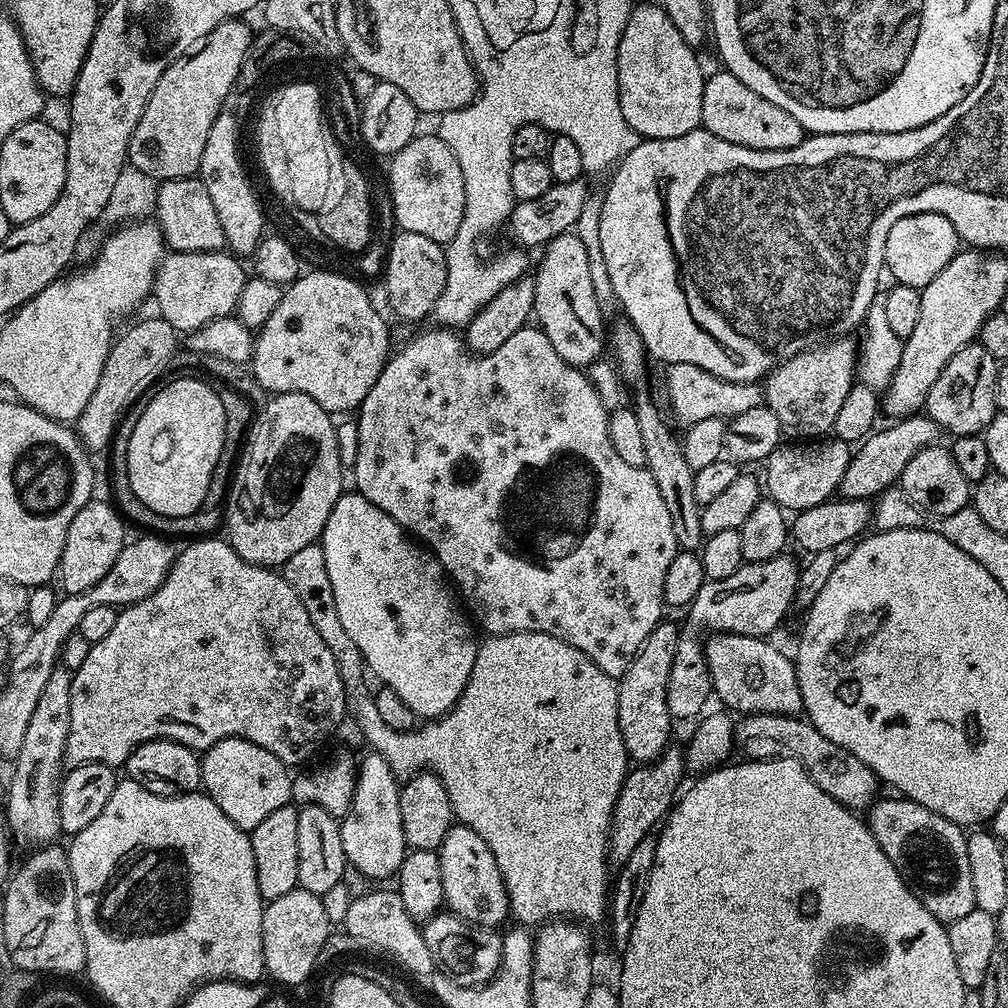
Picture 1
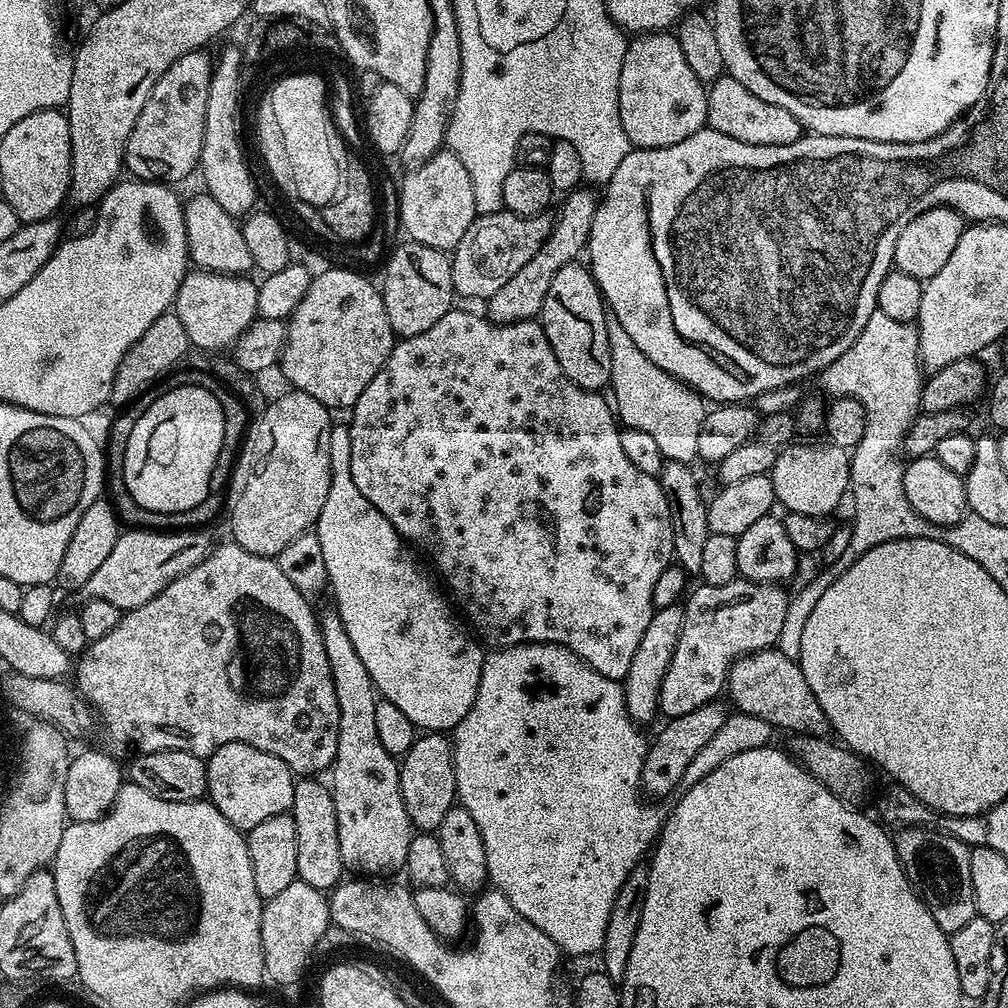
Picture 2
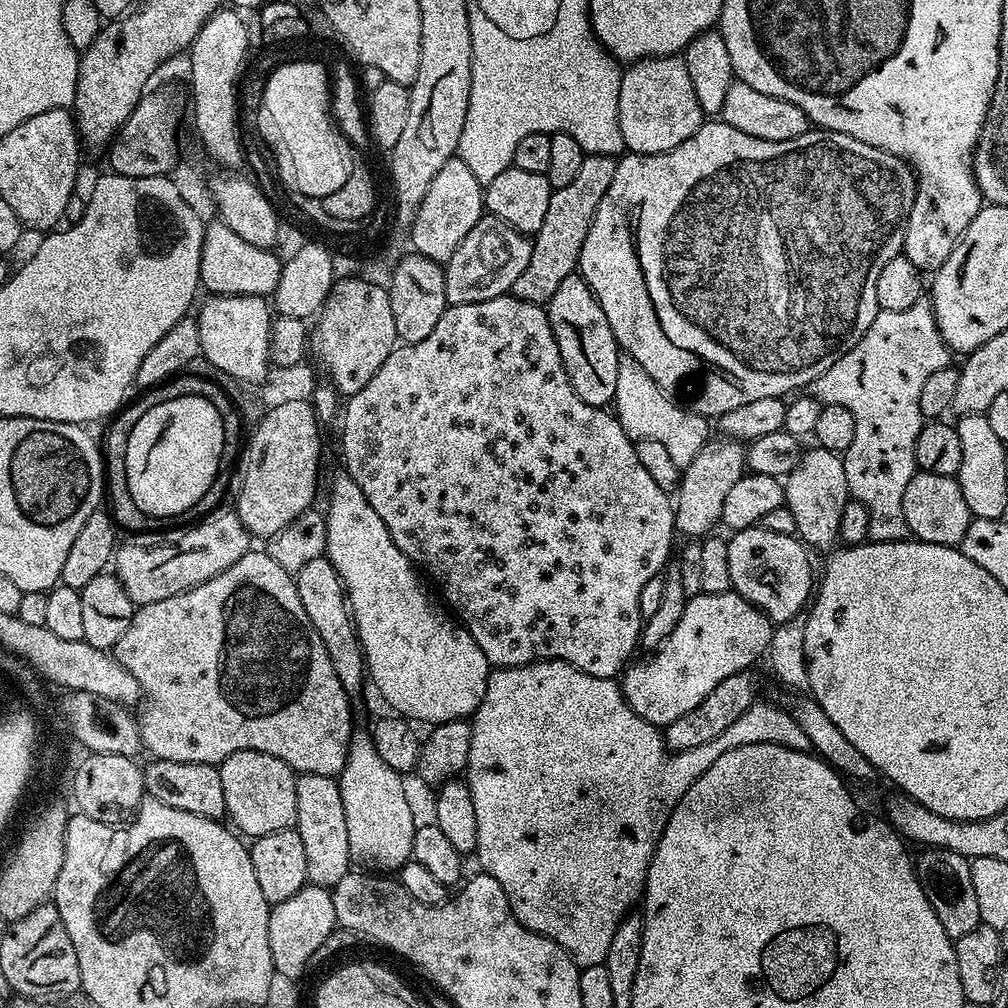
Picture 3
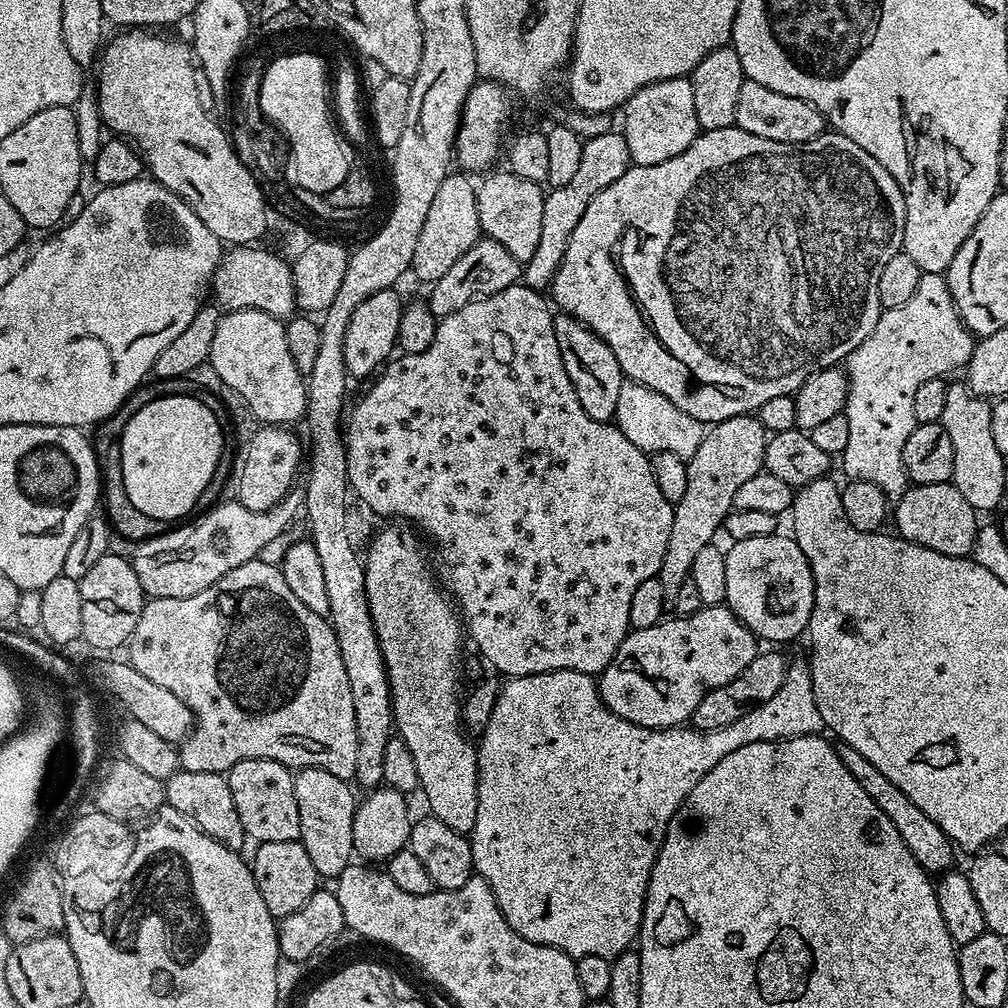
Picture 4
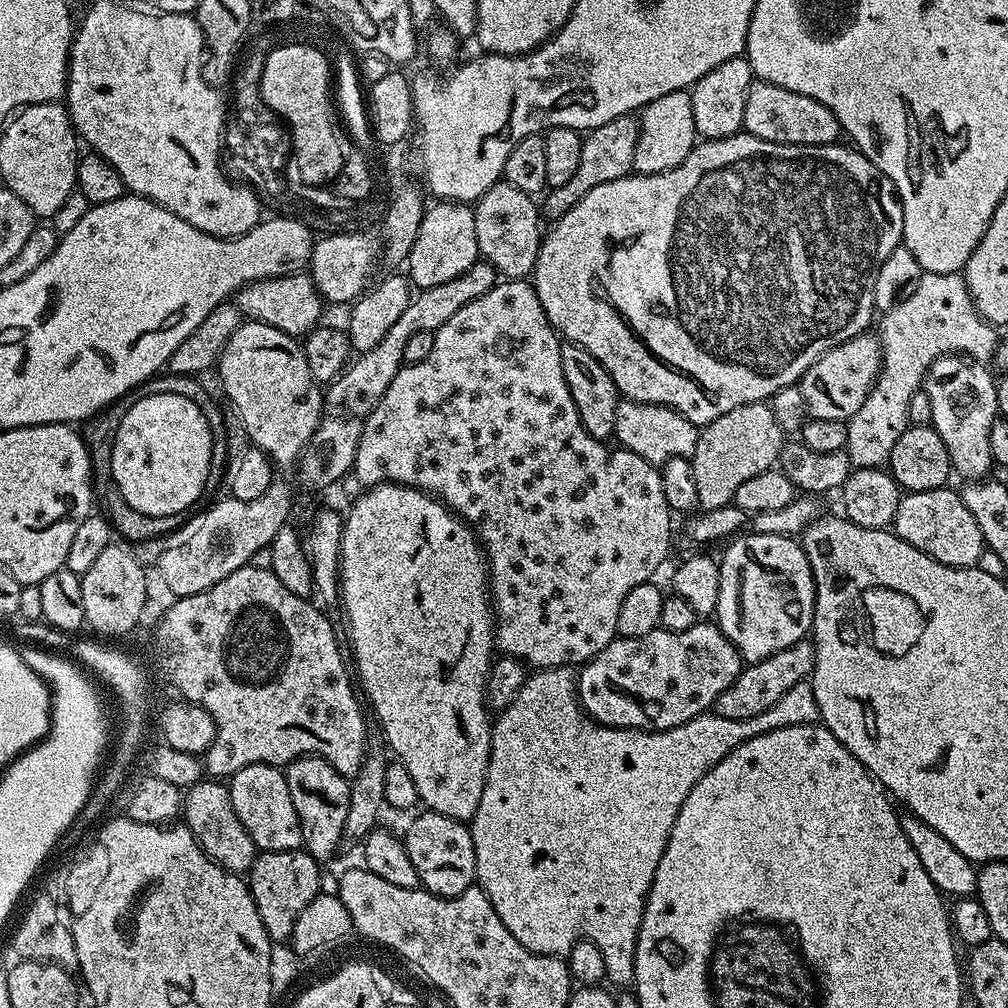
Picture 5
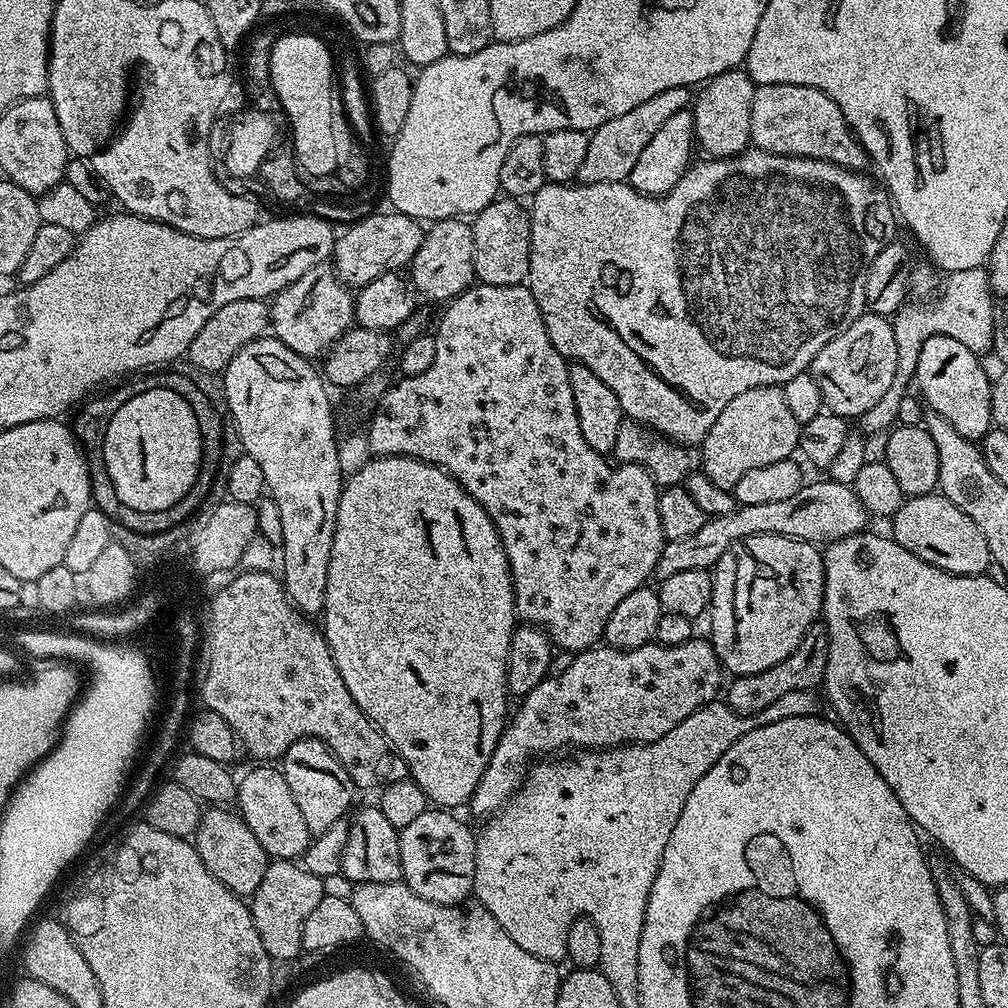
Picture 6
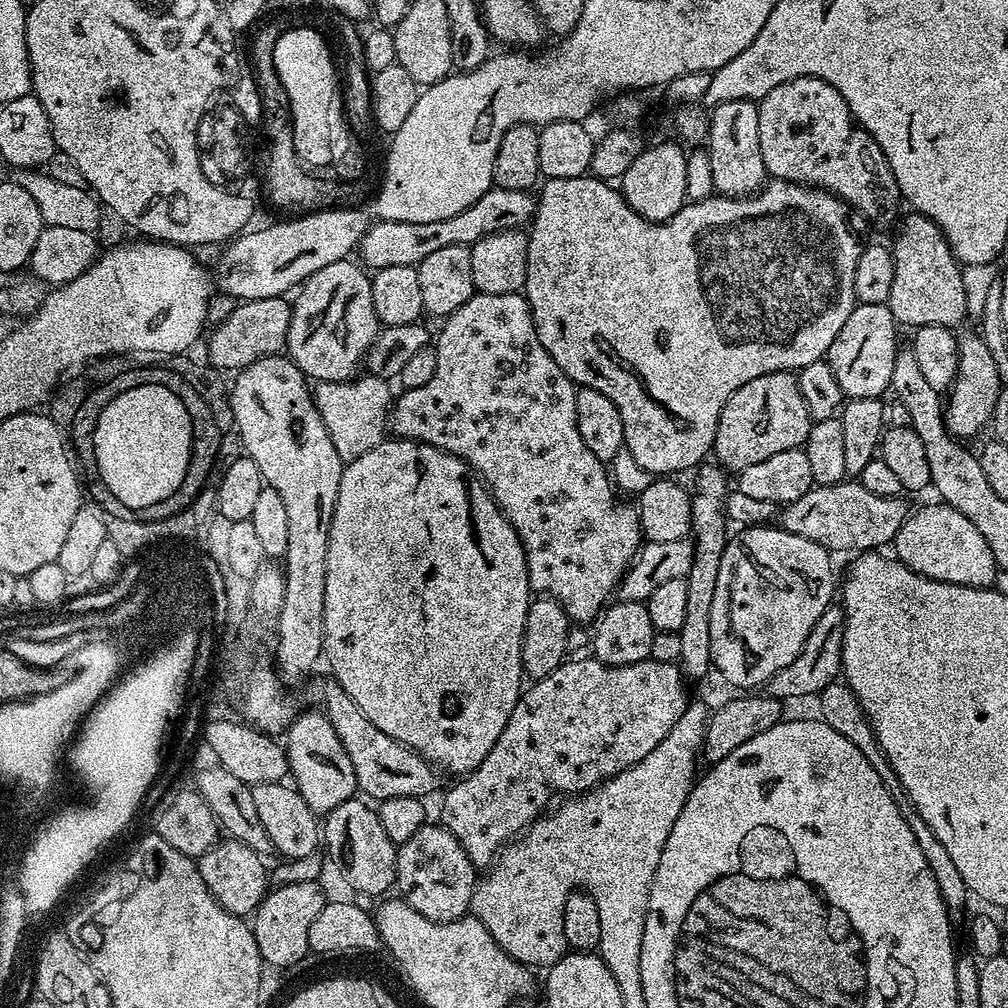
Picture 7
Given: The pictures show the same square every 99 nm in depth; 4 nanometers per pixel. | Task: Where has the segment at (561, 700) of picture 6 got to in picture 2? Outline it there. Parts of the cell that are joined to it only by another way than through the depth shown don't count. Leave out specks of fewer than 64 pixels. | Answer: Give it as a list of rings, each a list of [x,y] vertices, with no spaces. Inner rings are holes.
[[[737,578],[726,582],[726,586],[701,583],[699,587],[693,587],[687,593],[682,638],[678,638],[678,650],[674,650],[674,658],[670,658],[670,666],[662,682],[660,712],[668,718],[690,714],[690,710],[698,710],[698,706],[717,699],[725,691],[728,672],[734,661],[751,652],[761,652],[764,648],[775,646],[778,634],[782,634],[782,621],[786,618],[789,593],[783,592],[780,584],[759,584],[753,580]]]

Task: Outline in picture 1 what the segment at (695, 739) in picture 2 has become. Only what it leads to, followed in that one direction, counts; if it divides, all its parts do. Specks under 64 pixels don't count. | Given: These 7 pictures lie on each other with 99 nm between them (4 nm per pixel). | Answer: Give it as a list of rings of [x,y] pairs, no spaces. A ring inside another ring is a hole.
[[[669,746],[656,760],[633,767],[624,777],[624,785],[618,794],[612,815],[612,832],[608,835],[608,862],[613,869],[620,869],[626,858],[630,858],[634,846],[638,846],[638,842],[642,842],[642,838],[650,835],[667,817],[678,796],[676,787],[683,782],[684,776],[686,777],[685,749]]]

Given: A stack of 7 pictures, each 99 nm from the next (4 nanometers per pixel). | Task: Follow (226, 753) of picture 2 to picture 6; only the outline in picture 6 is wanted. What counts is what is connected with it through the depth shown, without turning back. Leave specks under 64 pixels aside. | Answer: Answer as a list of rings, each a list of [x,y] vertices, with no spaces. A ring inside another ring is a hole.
[[[256,766],[238,780],[235,803],[246,826],[258,838],[262,850],[272,860],[296,860],[303,857],[308,845],[314,837],[312,831],[306,826],[302,814],[294,803],[294,794],[290,794],[290,786],[286,786],[283,771],[276,766]]]

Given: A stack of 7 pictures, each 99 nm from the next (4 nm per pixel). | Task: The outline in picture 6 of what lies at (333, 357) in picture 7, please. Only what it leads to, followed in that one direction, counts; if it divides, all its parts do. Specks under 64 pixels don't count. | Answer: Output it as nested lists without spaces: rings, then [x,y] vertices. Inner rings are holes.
[[[328,262],[306,270],[306,274],[302,274],[302,278],[298,278],[298,282],[287,284],[270,300],[270,328],[276,339],[281,340],[286,346],[290,346],[290,350],[294,350],[294,354],[309,358],[323,357],[329,348],[335,347],[338,340],[353,327],[355,315],[356,305],[349,285],[340,279],[335,267]]]

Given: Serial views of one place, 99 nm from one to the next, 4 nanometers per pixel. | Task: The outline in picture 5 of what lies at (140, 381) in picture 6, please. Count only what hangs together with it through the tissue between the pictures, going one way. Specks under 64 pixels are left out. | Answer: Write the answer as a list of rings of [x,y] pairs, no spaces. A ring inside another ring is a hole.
[[[160,374],[151,380],[147,380],[145,384],[141,384],[138,391],[133,390],[127,392],[125,396],[118,398],[112,404],[107,404],[101,412],[96,412],[91,418],[83,421],[82,435],[84,437],[84,445],[88,451],[88,457],[90,458],[90,466],[92,467],[92,490],[95,499],[98,501],[99,511],[108,517],[108,523],[112,525],[113,533],[115,533],[121,541],[127,542],[129,545],[133,546],[138,543],[144,543],[147,540],[158,539],[160,536],[167,536],[167,534],[176,531],[178,528],[175,519],[142,514],[138,510],[131,508],[126,502],[126,498],[122,498],[122,494],[118,490],[118,486],[112,477],[112,451],[114,450],[114,438],[118,434],[120,419],[124,417],[126,410],[130,410],[130,406],[134,406],[134,402],[140,400],[141,396],[173,392],[174,394],[182,394],[186,398],[190,398],[200,407],[202,414],[208,420],[210,434],[212,435],[212,457],[210,458],[210,474],[208,475],[207,491],[209,493],[216,492],[219,488],[223,489],[225,487],[226,473],[230,463],[226,422],[220,409],[220,400],[217,399],[217,397],[212,397],[211,394],[199,384],[200,382],[201,381],[195,376]]]

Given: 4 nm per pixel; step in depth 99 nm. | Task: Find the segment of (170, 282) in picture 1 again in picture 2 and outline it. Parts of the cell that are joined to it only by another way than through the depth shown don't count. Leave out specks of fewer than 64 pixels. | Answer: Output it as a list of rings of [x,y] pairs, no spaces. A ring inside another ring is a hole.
[[[192,270],[185,276],[178,286],[174,311],[193,349],[204,348],[200,350],[208,354],[231,349],[237,338],[257,319],[258,284],[255,279],[248,279],[252,278],[203,270]]]

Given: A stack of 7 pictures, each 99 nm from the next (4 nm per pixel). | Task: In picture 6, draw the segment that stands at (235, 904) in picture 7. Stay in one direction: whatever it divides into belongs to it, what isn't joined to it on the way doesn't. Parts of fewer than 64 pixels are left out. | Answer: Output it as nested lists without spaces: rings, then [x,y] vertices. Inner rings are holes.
[[[212,806],[201,815],[200,824],[194,833],[194,843],[198,850],[198,858],[230,890],[234,895],[241,898],[250,898],[254,890],[258,890],[262,878],[266,874],[270,857],[266,850],[262,850],[258,838],[254,838],[254,833],[250,831],[250,826],[239,814],[228,806]],[[232,811],[232,812],[231,812]]]

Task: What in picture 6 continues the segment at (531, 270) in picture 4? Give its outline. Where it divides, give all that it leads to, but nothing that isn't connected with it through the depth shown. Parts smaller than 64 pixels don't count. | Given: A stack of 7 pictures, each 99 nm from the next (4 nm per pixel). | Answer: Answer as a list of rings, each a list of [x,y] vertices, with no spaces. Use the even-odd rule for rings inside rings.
[[[671,88],[662,94],[654,94],[647,102],[634,106],[627,114],[619,118],[610,118],[610,122],[602,122],[602,126],[593,128],[586,146],[586,159],[578,169],[576,180],[582,184],[598,186],[602,182],[627,181],[630,170],[634,170],[642,150],[650,143],[650,138],[658,134],[662,122],[670,118],[670,114],[685,111],[693,103],[694,92],[692,88]]]

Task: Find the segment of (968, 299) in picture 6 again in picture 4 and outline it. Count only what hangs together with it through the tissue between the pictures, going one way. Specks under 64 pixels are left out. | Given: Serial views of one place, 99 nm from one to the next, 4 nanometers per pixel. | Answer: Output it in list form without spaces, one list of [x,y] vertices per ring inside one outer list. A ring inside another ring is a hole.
[[[921,272],[918,290],[914,290],[914,295],[904,305],[881,311],[874,330],[870,330],[868,337],[848,355],[846,361],[848,403],[843,413],[850,422],[850,439],[842,460],[848,480],[874,482],[874,486],[888,495],[889,501],[899,500],[906,487],[902,446],[906,446],[906,438],[910,438],[917,425],[914,418],[914,394],[922,382],[947,377],[947,372],[955,368],[967,369],[973,347],[974,337],[956,313],[945,273]]]

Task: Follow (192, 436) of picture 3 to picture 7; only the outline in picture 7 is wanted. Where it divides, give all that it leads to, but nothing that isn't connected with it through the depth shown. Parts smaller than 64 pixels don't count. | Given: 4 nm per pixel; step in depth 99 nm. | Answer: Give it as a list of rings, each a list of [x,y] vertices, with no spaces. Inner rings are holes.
[[[143,384],[134,386],[134,390],[126,390],[113,398],[106,410],[98,414],[98,422],[92,435],[92,453],[96,459],[95,475],[110,490],[118,502],[127,508],[155,508],[164,503],[174,490],[182,486],[182,478],[186,478],[186,470],[192,453],[192,427],[190,414],[186,414],[186,406],[166,386]]]

